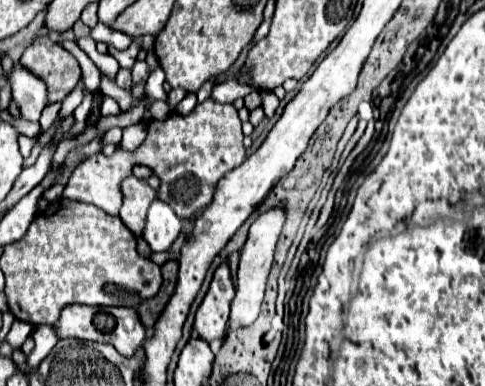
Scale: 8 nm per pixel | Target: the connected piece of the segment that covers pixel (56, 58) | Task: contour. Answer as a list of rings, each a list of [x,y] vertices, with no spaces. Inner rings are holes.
[[[36,37],[32,45],[24,49],[20,63],[46,83],[48,105],[64,101],[82,75],[78,61],[50,37]]]

